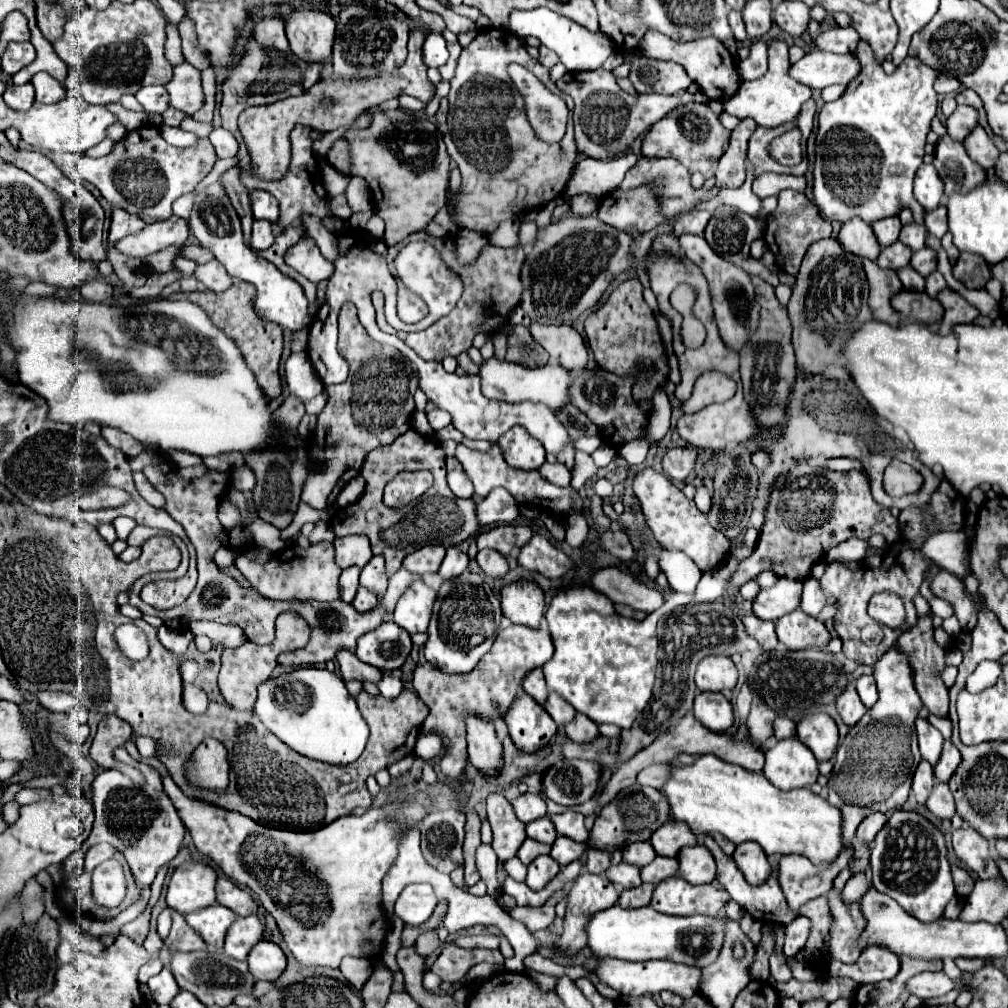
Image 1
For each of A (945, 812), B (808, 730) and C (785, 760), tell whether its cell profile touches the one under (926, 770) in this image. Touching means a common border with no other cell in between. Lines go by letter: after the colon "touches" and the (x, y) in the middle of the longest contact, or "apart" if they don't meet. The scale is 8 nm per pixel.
A: touches (930, 792)
B: apart
C: apart

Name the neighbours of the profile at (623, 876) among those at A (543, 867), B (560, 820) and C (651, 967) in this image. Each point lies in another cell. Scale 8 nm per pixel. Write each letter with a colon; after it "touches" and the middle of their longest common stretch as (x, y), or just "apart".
A: apart
B: apart
C: apart

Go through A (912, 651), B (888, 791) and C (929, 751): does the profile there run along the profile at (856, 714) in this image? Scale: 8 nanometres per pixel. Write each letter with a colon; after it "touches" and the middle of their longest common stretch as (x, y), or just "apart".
A: apart
B: touches (860, 718)
C: apart

